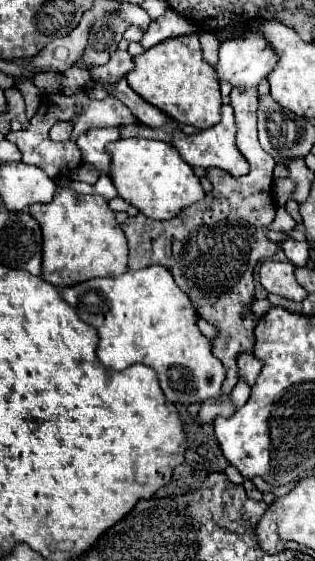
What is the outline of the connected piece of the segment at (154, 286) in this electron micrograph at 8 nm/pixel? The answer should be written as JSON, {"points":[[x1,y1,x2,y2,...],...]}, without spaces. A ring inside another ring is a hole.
{"points":[[151,265,141,271,129,269,119,277,89,279,65,287,61,297,85,323,97,329,97,357,107,369,121,371,131,363,153,367,171,403,203,403,221,395,225,367,211,353,209,339,195,325,197,315,189,297,175,285,167,269]]}

